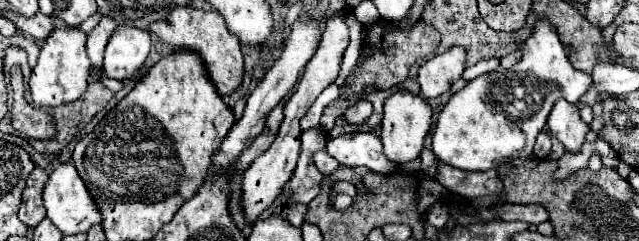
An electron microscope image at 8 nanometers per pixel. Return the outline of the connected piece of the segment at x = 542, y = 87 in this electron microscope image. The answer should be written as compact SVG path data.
M541 18L523 46L523 60L519 64L509 70L493 70L477 76L449 98L433 132L433 154L453 168L471 172L485 172L507 160L529 158L553 104L559 98L577 104L589 86L593 86L591 74L571 66L557 28Z

